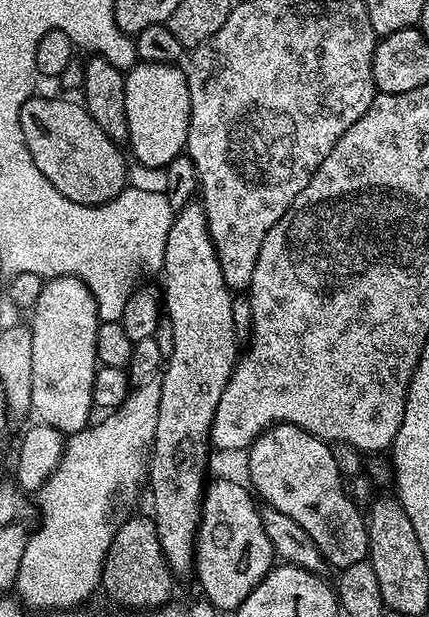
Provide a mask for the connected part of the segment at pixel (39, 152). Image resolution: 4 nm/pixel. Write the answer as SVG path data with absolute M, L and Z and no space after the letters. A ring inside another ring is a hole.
M38 98L24 101L18 114L24 145L28 145L28 153L32 153L36 169L40 169L55 189L73 203L97 207L99 203L116 198L128 186L123 148L112 142L100 125L92 121L81 102Z

